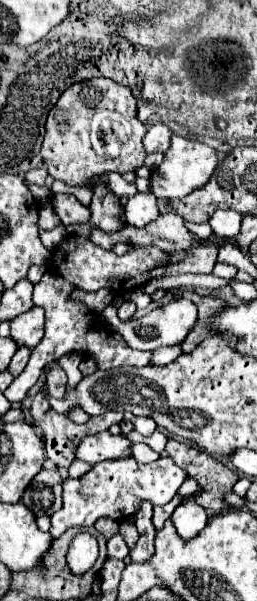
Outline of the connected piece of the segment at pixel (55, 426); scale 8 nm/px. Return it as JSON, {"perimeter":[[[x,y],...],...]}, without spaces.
{"perimeter":[[[39,392],[31,404],[31,416],[39,428],[45,432],[45,450],[47,456],[57,464],[69,468],[73,462],[73,448],[81,444],[85,436],[99,434],[107,430],[111,424],[119,424],[123,420],[123,412],[105,412],[101,416],[91,418],[85,424],[71,422],[65,414],[57,414],[47,404],[45,396]]]}

